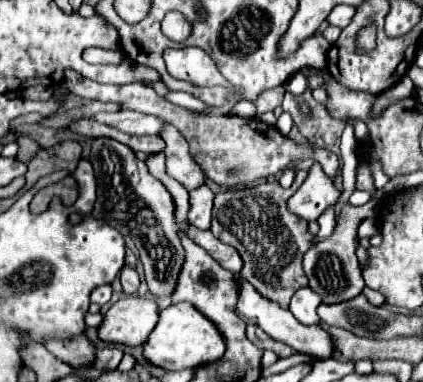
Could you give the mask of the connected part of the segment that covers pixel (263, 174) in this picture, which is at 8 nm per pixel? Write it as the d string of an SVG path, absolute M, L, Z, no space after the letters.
M67 70L65 74L65 84L69 92L89 98L89 100L103 100L103 102L115 102L123 106L125 110L134 110L143 114L153 114L157 118L163 118L165 122L173 124L183 132L191 146L191 156L197 160L197 164L203 168L205 176L221 184L223 188L239 190L245 188L247 182L275 176L277 172L285 170L287 166L311 158L313 162L319 162L327 176L331 180L339 178L339 158L323 148L317 148L313 144L299 146L291 142L289 138L283 138L275 128L255 120L255 118L239 118L233 114L227 116L213 116L213 114L195 114L187 108L175 106L167 102L163 96L157 96L157 92L145 84L125 84L125 86L115 86L115 84L99 84L89 78L83 78L81 74L75 74L75 70Z

